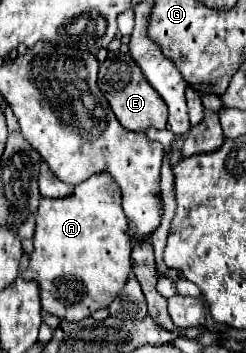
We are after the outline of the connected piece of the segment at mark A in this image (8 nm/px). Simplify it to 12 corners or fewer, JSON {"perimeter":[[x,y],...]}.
{"perimeter":[[102,172],[40,200],[22,276],[78,322],[132,272],[120,188]]}

